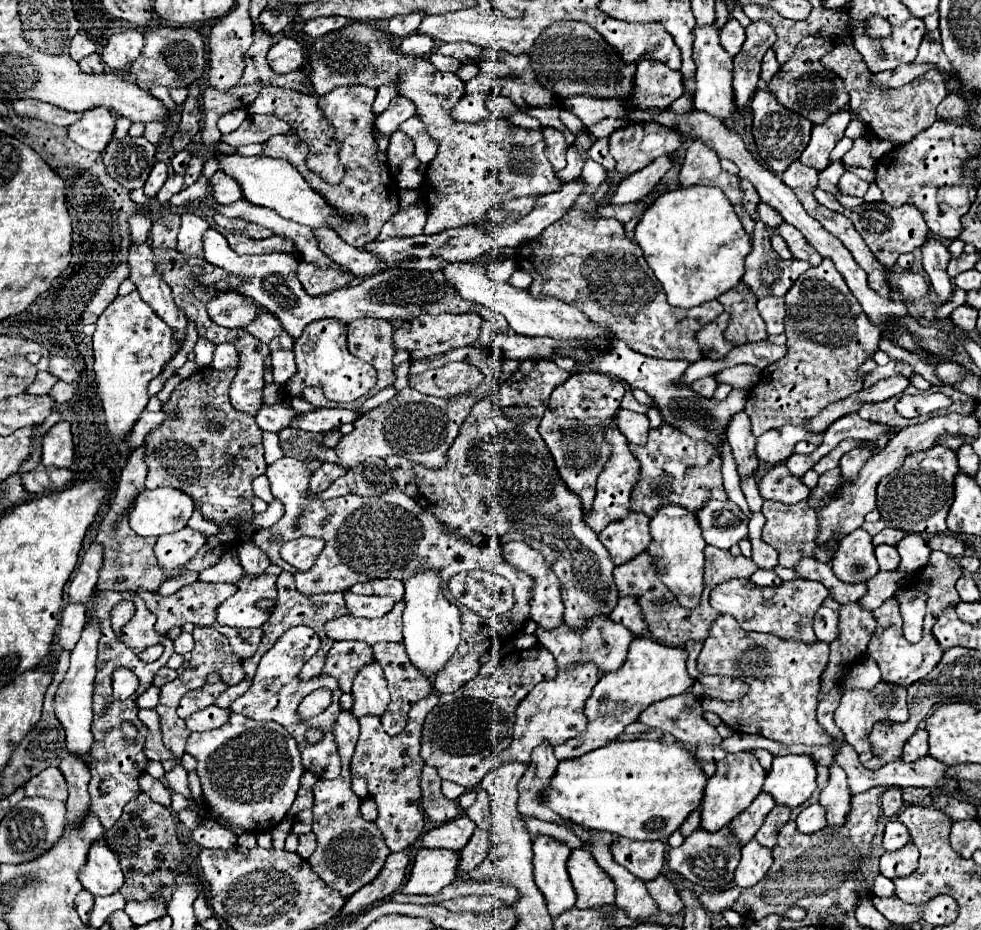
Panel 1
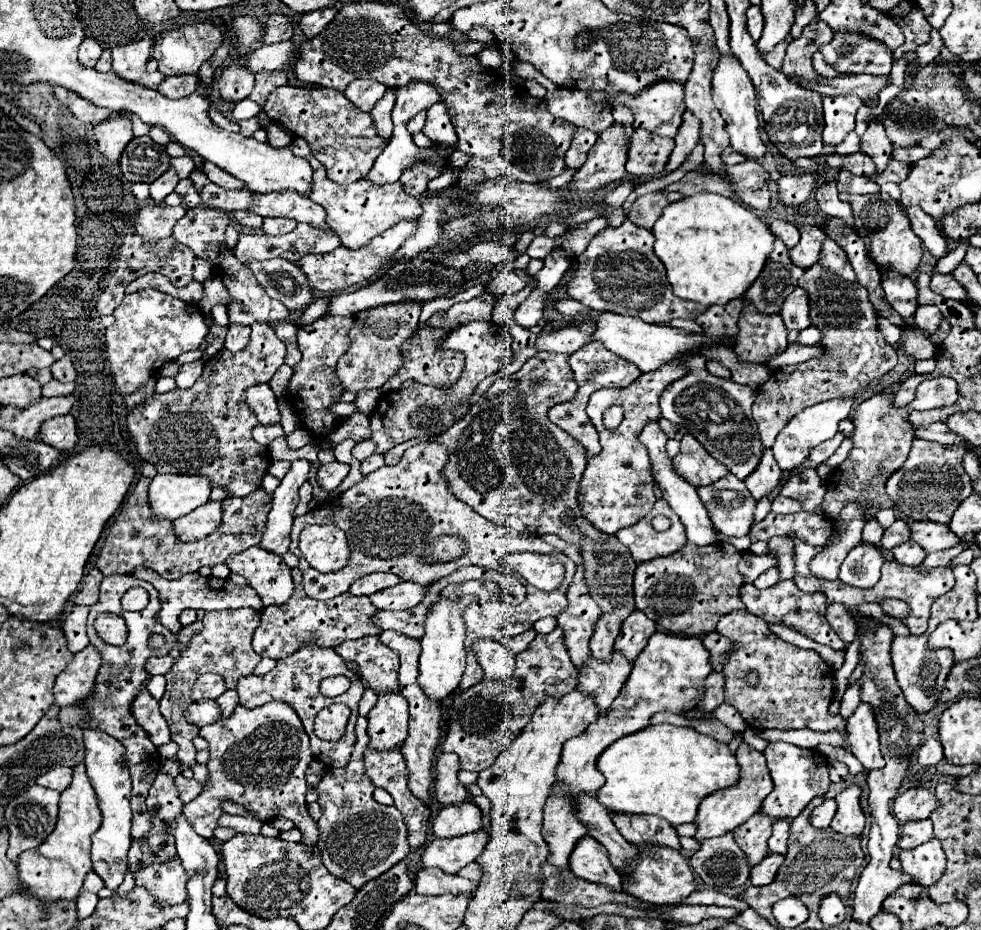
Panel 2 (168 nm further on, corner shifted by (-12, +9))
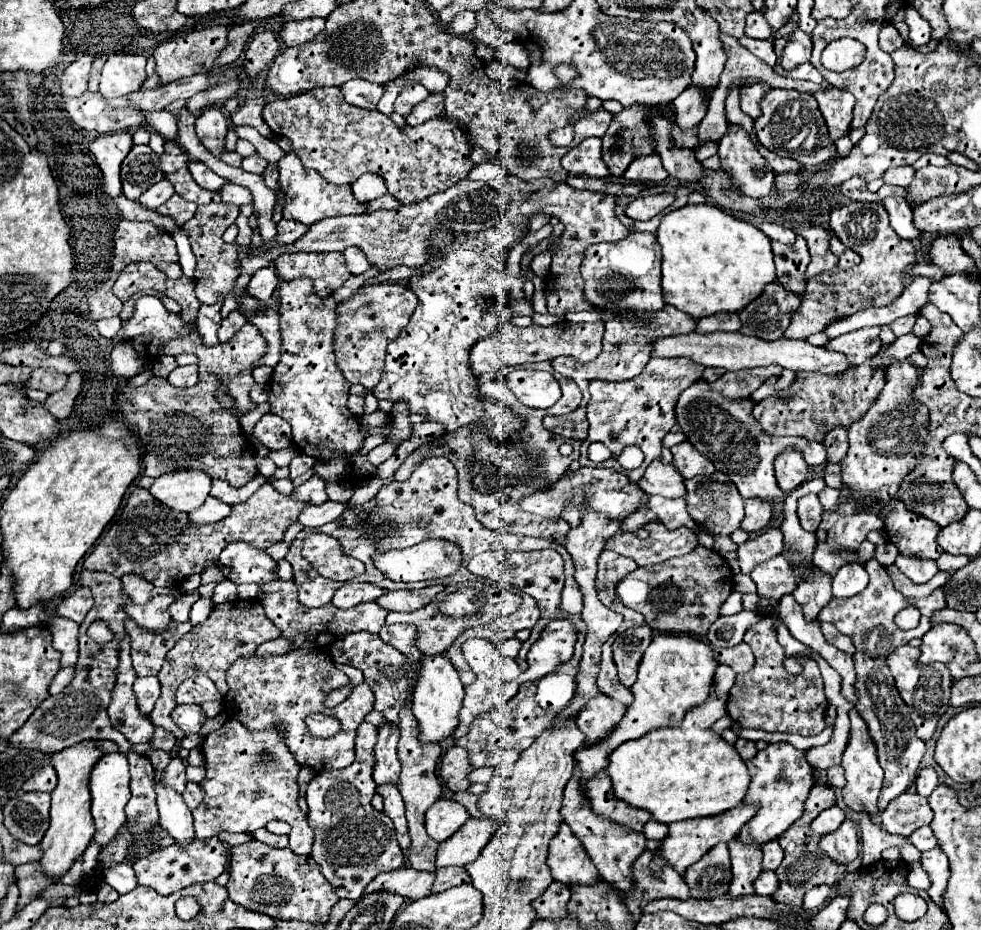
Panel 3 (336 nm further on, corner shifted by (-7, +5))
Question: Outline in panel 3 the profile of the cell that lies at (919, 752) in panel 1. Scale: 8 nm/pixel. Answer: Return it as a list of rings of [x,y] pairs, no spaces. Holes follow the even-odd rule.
[[[927,767],[927,769],[921,769],[921,771],[919,771],[919,775],[917,775],[917,779],[915,779],[915,789],[917,789],[919,795],[929,797],[937,783],[939,783],[937,773],[935,773],[931,767]]]

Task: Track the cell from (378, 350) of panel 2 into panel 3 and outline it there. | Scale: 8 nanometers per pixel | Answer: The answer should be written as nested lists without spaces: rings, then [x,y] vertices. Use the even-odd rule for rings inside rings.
[[[379,283],[361,287],[347,301],[337,305],[337,327],[335,327],[335,359],[349,383],[361,383],[365,389],[373,389],[379,383],[385,349],[399,337],[403,327],[409,323],[417,307],[415,293],[399,283]]]

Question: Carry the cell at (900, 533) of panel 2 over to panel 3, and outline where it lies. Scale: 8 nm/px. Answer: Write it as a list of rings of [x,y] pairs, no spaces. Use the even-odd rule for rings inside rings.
[[[883,543],[883,545],[877,545],[875,549],[875,559],[881,563],[881,565],[893,565],[895,563],[895,557],[897,557],[897,547],[893,543]]]

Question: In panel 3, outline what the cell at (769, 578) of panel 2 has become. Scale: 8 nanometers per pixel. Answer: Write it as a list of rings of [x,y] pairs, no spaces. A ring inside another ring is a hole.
[[[735,575],[735,579],[733,579],[733,589],[735,591],[739,591],[739,593],[757,593],[757,587],[755,587],[755,583],[751,581],[751,577],[749,575]]]

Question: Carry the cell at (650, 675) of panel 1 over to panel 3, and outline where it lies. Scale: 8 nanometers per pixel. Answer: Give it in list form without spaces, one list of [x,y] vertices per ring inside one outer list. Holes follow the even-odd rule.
[[[657,635],[653,637],[651,645],[647,647],[641,663],[639,663],[639,675],[637,681],[631,687],[631,693],[635,695],[635,701],[631,707],[627,707],[625,717],[619,721],[619,725],[613,729],[613,733],[603,739],[601,743],[593,747],[579,749],[575,753],[577,767],[583,771],[583,787],[585,781],[601,771],[607,765],[607,757],[623,743],[629,739],[639,739],[647,731],[659,729],[659,727],[669,727],[679,723],[685,713],[695,707],[705,703],[709,697],[709,689],[715,679],[715,669],[717,669],[715,653],[709,643],[703,639],[695,639],[691,635]]]

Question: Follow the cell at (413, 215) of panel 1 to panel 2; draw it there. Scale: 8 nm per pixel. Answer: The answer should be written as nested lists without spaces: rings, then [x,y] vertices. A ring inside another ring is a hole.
[[[402,219],[398,221],[394,227],[386,229],[382,235],[374,237],[368,245],[360,247],[360,249],[348,249],[348,247],[338,247],[336,251],[332,253],[326,253],[326,255],[304,255],[298,265],[302,267],[302,271],[308,275],[310,279],[310,285],[312,289],[316,291],[342,291],[342,289],[348,289],[352,285],[358,285],[370,277],[374,277],[382,265],[386,265],[396,253],[398,249],[402,247],[404,239],[408,239],[410,235],[416,233],[416,227],[418,227],[418,219]]]

